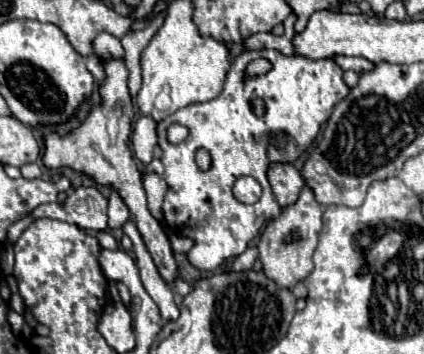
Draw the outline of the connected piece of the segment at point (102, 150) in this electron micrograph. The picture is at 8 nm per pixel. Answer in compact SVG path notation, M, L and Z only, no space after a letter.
M107 60L105 62L105 82L101 84L99 92L103 102L109 102L109 136L107 136L107 112L103 108L93 108L93 112L89 114L89 118L69 136L59 136L59 134L49 134L45 138L45 152L43 152L43 164L47 168L57 168L57 166L69 166L73 170L81 170L85 174L89 174L95 182L99 184L107 184L111 188L115 188L121 198L125 200L127 208L131 210L137 228L145 240L147 250L151 252L155 266L161 274L161 278L167 284L173 284L177 280L177 264L169 246L169 240L163 232L163 228L159 226L159 222L151 216L149 208L147 208L147 198L145 198L145 190L143 190L143 182L141 182L141 174L137 170L137 164L131 156L129 150L129 134L131 134L131 120L135 116L133 106L131 106L131 96L129 96L129 88L127 88L127 68L123 60Z

